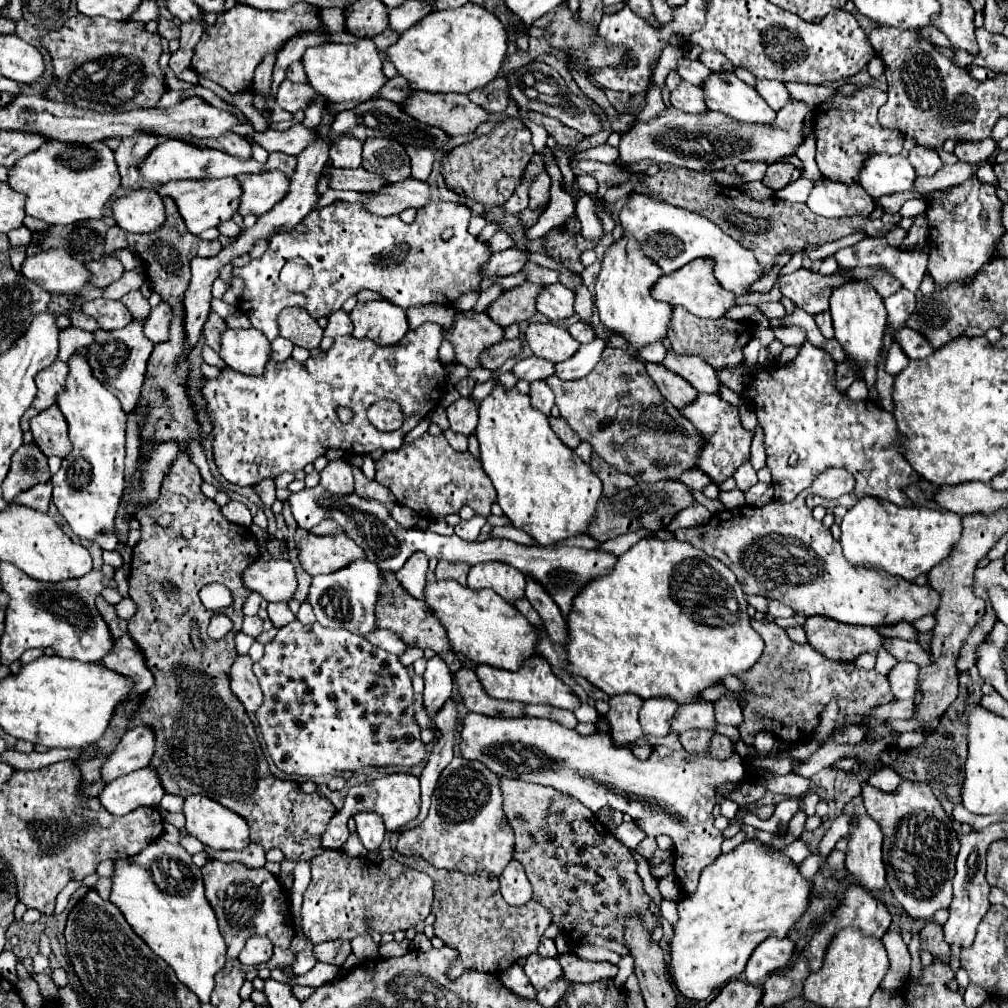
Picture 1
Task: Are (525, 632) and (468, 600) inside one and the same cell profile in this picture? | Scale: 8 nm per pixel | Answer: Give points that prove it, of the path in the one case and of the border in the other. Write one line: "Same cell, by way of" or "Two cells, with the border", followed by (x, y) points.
Same cell, by way of (482, 618)

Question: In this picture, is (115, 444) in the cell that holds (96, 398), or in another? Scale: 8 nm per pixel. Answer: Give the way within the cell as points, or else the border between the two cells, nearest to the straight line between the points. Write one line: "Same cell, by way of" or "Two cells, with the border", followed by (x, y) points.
Same cell, by way of (110, 419)

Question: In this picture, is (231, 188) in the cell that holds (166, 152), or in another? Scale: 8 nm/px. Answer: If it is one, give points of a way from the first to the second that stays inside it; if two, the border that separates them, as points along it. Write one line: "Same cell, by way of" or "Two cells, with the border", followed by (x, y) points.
Two cells, with the border (156, 188), (159, 188), (161, 185), (165, 185), (165, 183), (169, 183), (169, 181), (183, 179), (222, 179), (223, 177), (237, 176)

